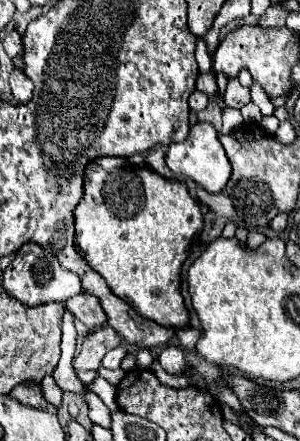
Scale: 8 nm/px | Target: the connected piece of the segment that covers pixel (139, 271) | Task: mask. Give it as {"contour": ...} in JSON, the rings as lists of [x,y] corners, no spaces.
{"contour":[[[100,158],[96,162],[118,166],[112,170],[106,170],[98,164],[86,166],[84,196],[74,210],[76,244],[82,256],[106,280],[110,290],[128,302],[140,316],[146,316],[164,328],[188,328],[190,316],[180,294],[180,270],[188,258],[192,238],[204,228],[204,216],[198,202],[188,194],[184,184],[166,180],[150,168],[136,168],[120,158]]]}

